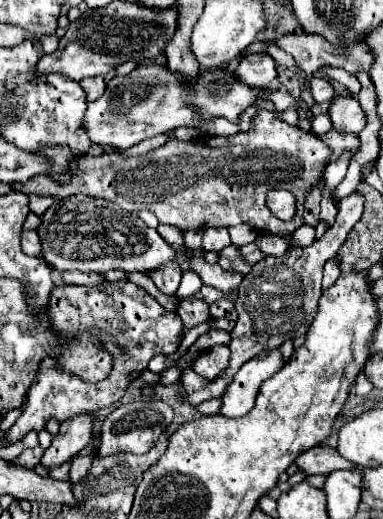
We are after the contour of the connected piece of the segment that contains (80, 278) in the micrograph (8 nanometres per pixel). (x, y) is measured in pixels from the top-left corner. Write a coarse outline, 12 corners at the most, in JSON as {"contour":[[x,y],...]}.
{"contour":[[63,272],[65,284],[93,286],[105,282],[101,274]]}

